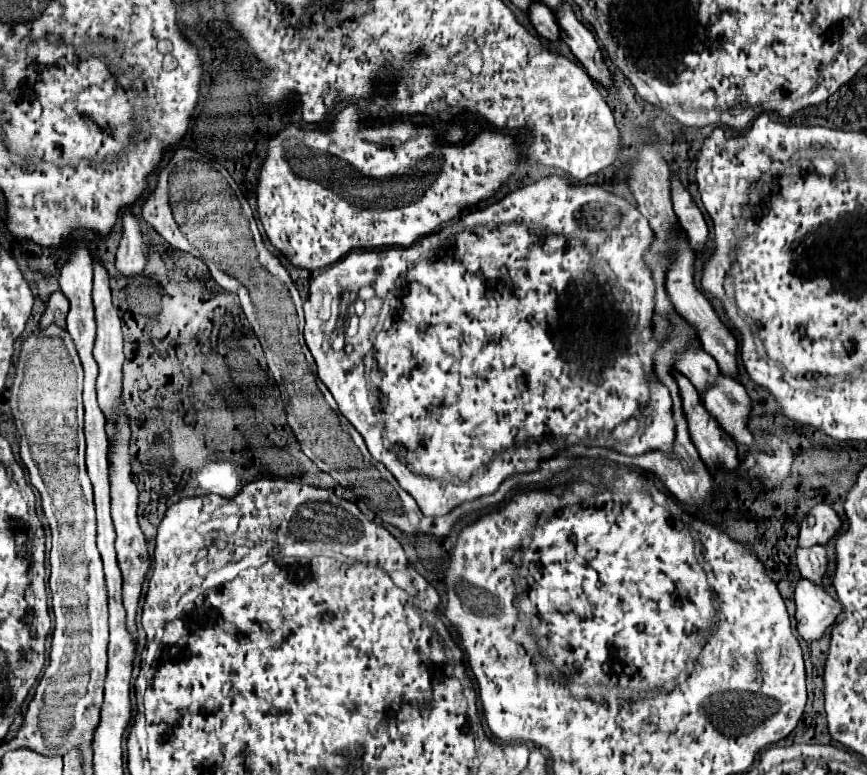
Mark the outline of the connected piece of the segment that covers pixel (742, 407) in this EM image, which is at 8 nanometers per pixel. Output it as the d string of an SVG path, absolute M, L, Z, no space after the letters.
M720 375L716 385L704 393L704 403L708 413L722 425L726 433L734 437L736 443L754 443L754 435L748 429L752 403L746 389L738 381Z

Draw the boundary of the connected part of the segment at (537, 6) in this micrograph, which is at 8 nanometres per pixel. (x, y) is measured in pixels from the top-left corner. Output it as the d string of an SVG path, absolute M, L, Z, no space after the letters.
M534 1L530 9L530 21L536 27L538 35L542 35L548 41L560 41L560 31L556 29L556 19L552 17L552 11L546 9L546 5Z

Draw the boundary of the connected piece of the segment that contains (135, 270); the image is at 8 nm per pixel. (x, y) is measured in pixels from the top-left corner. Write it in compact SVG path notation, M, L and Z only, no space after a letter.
M124 211L122 219L124 219L124 235L116 253L116 269L122 277L134 277L140 275L146 265L142 225L132 211Z

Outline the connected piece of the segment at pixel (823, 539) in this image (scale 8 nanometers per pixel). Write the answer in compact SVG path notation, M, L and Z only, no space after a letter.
M820 503L812 507L812 511L804 517L800 527L800 547L812 547L812 545L828 545L828 541L842 529L842 519L836 515L836 511Z

